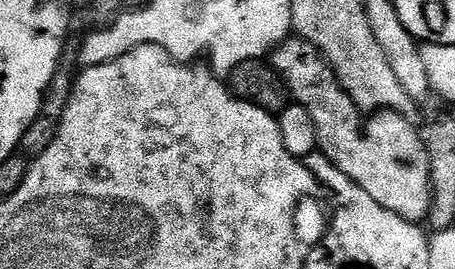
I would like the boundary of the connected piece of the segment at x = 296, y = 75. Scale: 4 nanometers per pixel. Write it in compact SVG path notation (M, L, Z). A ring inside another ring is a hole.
M290 36L284 42L280 42L276 50L271 54L271 65L275 72L285 81L285 87L289 89L289 97L296 105L307 108L311 112L311 120L317 125L317 150L339 168L352 182L359 184L371 200L389 212L395 212L403 220L424 223L429 216L429 209L433 203L433 186L429 183L429 157L425 140L420 129L417 130L408 121L404 114L398 114L396 110L379 110L370 113L368 117L354 104L351 96L339 84L339 80L333 74L329 63L321 56L320 50L312 46L306 38Z

